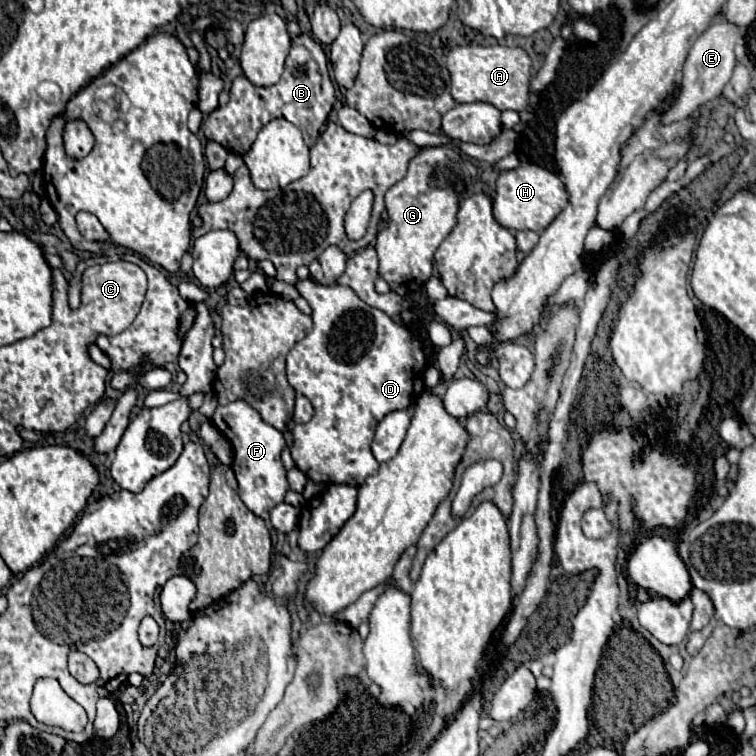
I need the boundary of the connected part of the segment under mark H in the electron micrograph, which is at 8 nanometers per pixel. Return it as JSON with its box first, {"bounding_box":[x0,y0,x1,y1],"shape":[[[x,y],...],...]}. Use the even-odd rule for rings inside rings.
{"bounding_box":[494,164,568,230],"shape":[[[538,164],[518,166],[514,170],[500,172],[496,178],[496,198],[494,198],[494,218],[504,228],[518,230],[544,230],[568,204],[568,192],[562,180],[550,170]]]}

